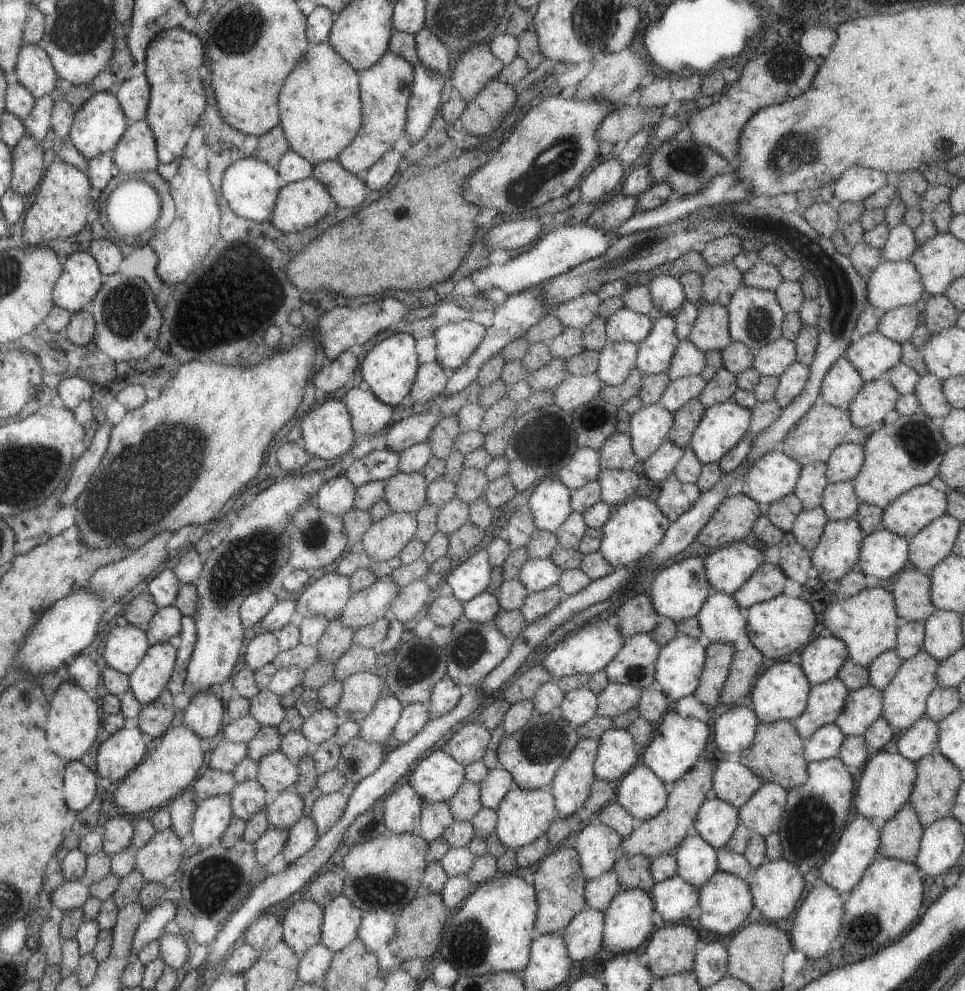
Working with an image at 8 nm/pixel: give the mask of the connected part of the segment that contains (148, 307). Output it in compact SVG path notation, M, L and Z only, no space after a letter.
M91 240L86 251L95 259L98 269L102 274L107 276L106 281L97 290L91 302L88 302L82 308L94 320L94 331L91 342L96 346L97 350L101 350L111 361L130 361L143 358L145 354L151 352L151 348L156 343L155 338L157 338L159 324L161 324L161 316L159 316L159 310L157 310L159 300L154 298L143 279L137 277L127 278L116 272L119 263L123 260L123 256L121 256L116 243L113 244L113 241L109 242L108 240Z

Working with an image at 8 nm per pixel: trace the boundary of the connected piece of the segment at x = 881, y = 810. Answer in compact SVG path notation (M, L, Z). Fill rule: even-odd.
M890 747L871 752L854 787L852 801L857 814L870 821L877 820L877 824L891 818L892 814L908 802L908 796L916 777L914 764Z

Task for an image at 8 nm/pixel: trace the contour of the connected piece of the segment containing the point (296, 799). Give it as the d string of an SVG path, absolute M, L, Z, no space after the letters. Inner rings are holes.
M291 787L279 793L264 809L268 826L276 829L288 829L304 814L302 799Z

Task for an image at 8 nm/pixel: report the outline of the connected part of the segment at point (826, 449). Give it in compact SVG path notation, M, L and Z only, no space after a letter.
M816 400L781 439L781 452L802 467L809 463L824 463L837 445L843 443L862 445L866 438L860 429L850 423L846 410Z

